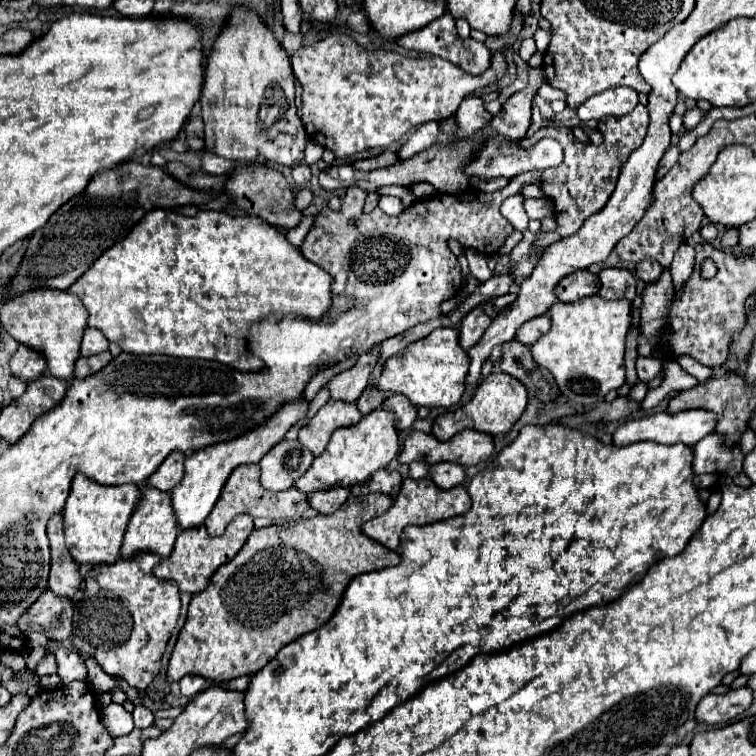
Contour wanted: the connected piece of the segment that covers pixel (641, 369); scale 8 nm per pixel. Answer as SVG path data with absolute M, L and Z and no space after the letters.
M638 356L636 360L636 372L640 380L652 380L656 372L662 370L662 364L656 364L656 358L642 358Z

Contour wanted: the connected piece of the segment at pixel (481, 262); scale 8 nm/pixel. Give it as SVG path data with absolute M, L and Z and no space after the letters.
M466 250L466 258L468 258L468 264L470 264L470 274L472 276L478 276L480 282L486 282L490 278L490 270L488 270L488 258L476 250Z

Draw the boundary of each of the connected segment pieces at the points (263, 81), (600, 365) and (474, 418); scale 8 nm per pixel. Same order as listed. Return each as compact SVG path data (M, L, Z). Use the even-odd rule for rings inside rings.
M238 6L230 24L218 36L208 56L200 106L206 124L204 152L230 160L256 160L262 156L290 168L304 162L306 130L294 106L290 58L252 10Z
M594 294L576 302L556 300L548 316L552 328L532 344L532 358L550 370L562 396L582 406L604 402L610 390L618 390L626 382L624 342L632 320L630 304L626 300L604 300Z
M492 372L488 378L484 378L480 382L480 386L476 388L474 396L458 412L440 416L434 422L432 436L436 436L440 442L446 442L456 432L460 432L464 428L472 428L472 430L486 432L486 434L492 434L492 436L506 434L512 428L512 424L520 418L520 414L524 412L526 402L528 402L528 392L526 392L526 388L518 380L514 380L512 376L508 376L504 372L498 372L498 374Z

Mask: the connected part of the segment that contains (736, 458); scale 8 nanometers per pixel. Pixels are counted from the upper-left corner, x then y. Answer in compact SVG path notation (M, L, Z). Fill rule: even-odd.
M708 434L694 444L694 474L726 474L736 476L742 472L744 454L740 446L724 448L724 438Z

